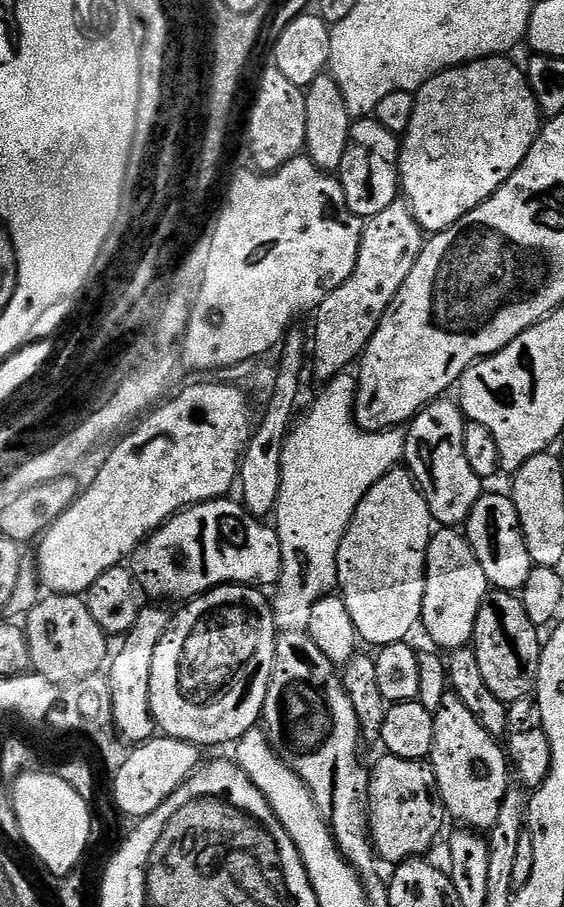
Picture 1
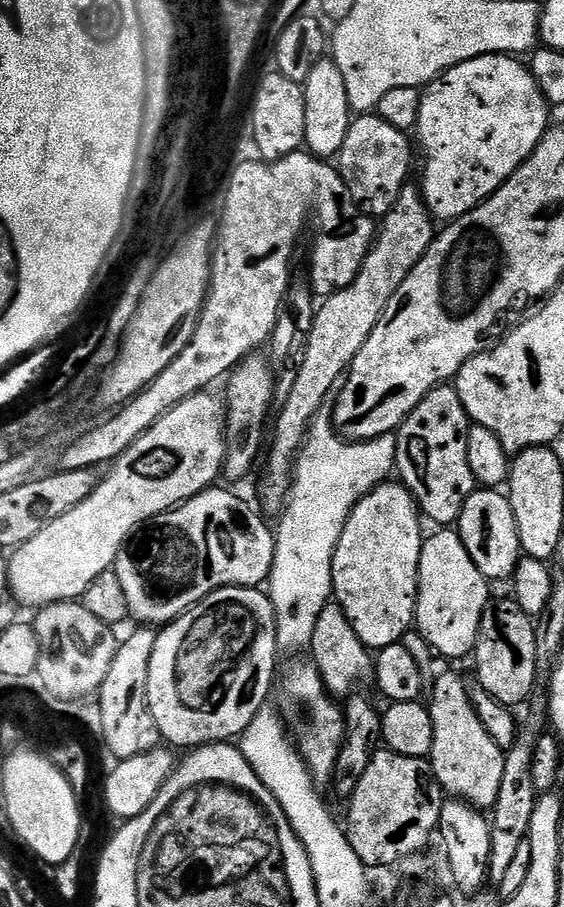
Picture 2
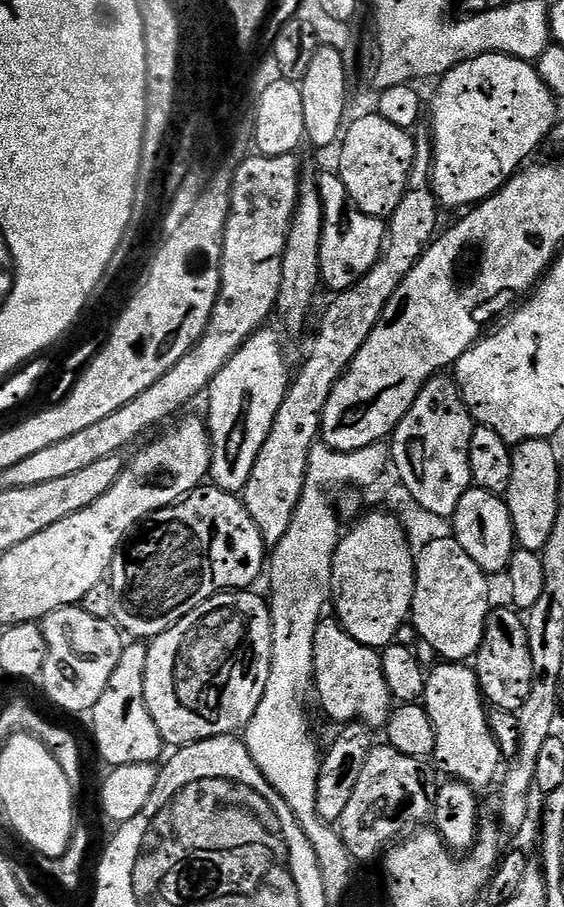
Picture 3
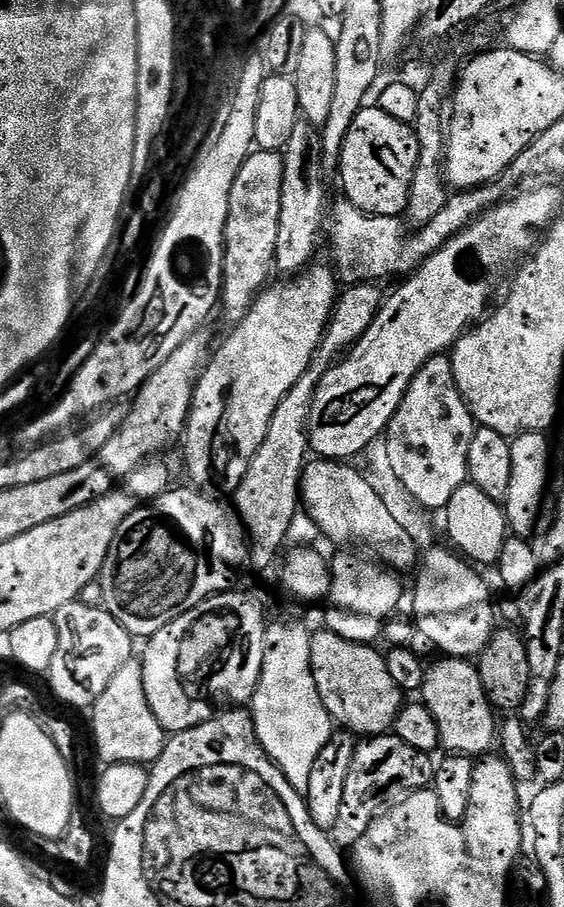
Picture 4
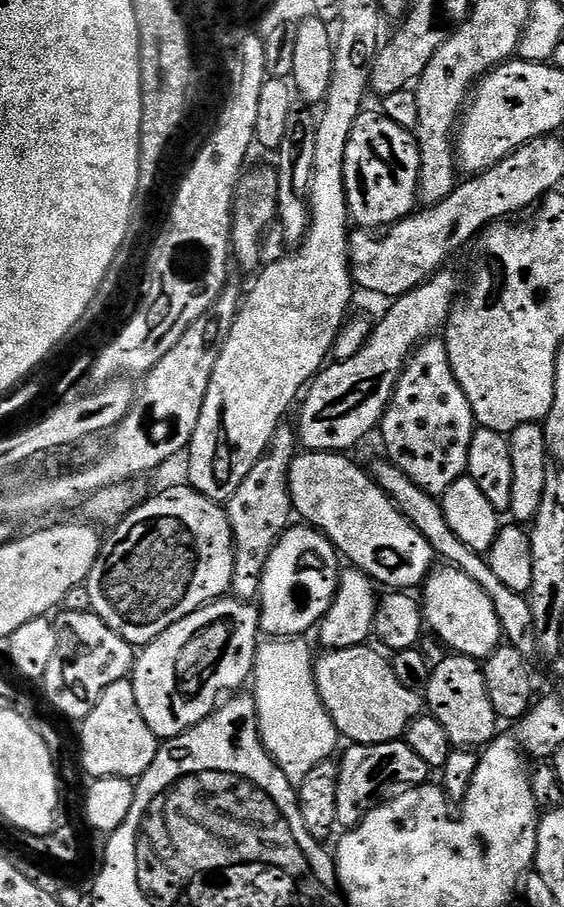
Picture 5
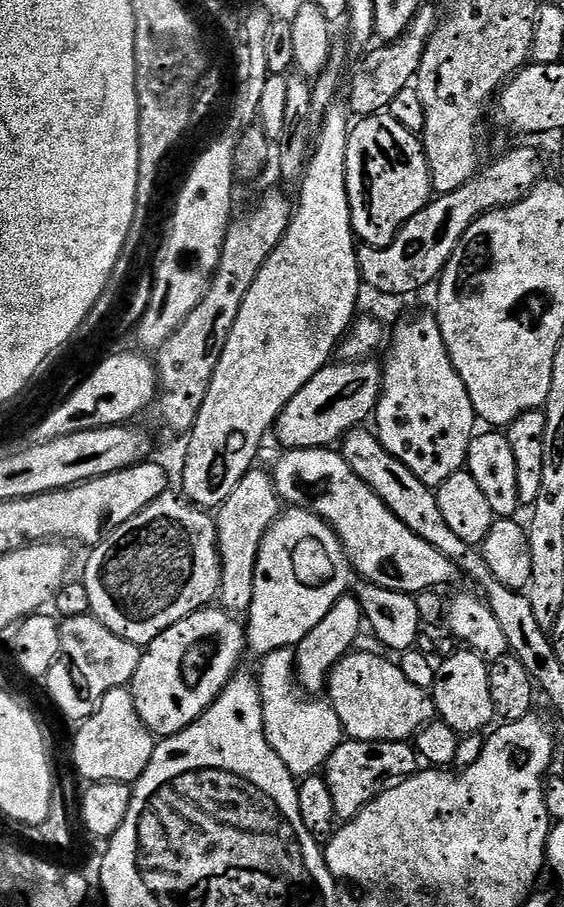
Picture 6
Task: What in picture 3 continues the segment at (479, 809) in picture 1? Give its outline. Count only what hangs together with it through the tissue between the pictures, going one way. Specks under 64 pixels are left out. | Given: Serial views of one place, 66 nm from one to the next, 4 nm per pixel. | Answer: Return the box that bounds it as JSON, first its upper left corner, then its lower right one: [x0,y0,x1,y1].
[422,662,502,790]

